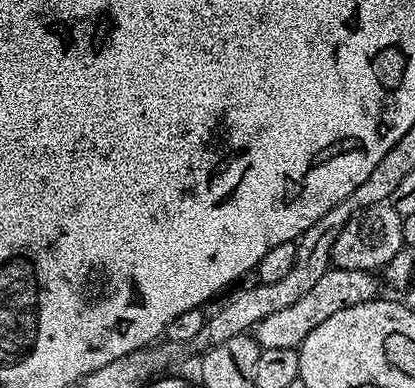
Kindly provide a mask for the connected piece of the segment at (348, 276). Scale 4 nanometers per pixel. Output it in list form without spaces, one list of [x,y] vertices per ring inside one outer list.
[[[329,267],[326,275],[322,275],[322,279],[318,279],[318,283],[314,283],[313,289],[307,295],[302,295],[302,299],[298,299],[298,303],[290,303],[290,307],[282,307],[282,311],[274,311],[274,315],[266,315],[266,319],[262,319],[256,324],[254,327],[256,342],[260,344],[261,349],[269,349],[270,347],[296,349],[304,342],[306,335],[310,335],[310,331],[314,331],[314,327],[318,327],[318,323],[326,323],[326,319],[330,319],[330,315],[335,315],[338,311],[346,311],[346,307],[354,307],[363,301],[377,300],[379,293],[376,292],[379,289],[382,289],[382,285],[375,272]]]

